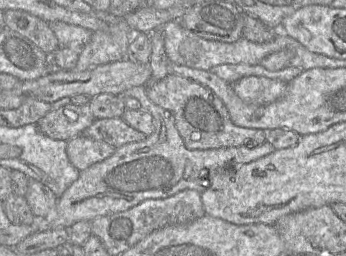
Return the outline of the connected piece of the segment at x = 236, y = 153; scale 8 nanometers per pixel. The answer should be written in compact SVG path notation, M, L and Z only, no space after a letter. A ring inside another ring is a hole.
M136 86L126 90L122 97L136 98L141 109L150 113L154 120L154 132L146 136L143 141L128 143L119 147L107 159L95 163L87 169L80 172L78 179L58 198L54 212L44 220L38 220L38 230L40 228L68 228L79 221L92 222L95 218L112 215L126 211L148 199L164 199L177 194L183 190L195 190L200 194L205 190L208 171L234 168L240 165L256 161L269 155L275 149L268 142L253 148L251 143L246 146L226 147L208 150L188 150L184 141L177 130L174 120L168 111L156 105L147 96L146 86Z

